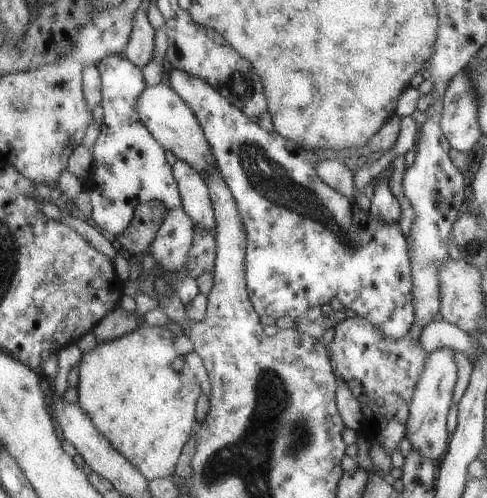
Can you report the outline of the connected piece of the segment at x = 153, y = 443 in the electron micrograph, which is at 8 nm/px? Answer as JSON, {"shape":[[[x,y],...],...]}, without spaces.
{"shape":[[[143,324],[125,336],[100,342],[92,351],[83,354],[79,361],[79,382],[76,386],[79,404],[114,447],[149,480],[175,475],[175,466],[191,438],[193,422],[197,420],[195,410],[201,396],[201,382],[195,375],[175,370],[175,356],[177,350],[173,332],[167,327]]]}

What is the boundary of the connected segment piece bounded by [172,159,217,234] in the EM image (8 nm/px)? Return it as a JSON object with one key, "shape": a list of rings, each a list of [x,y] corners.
{"shape":[[[181,159],[172,160],[175,178],[183,197],[184,209],[197,225],[217,234],[214,202],[204,176]]]}

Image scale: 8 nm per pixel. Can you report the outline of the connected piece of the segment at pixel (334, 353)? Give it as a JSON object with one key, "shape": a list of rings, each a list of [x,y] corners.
{"shape":[[[361,315],[346,318],[342,323],[335,326],[334,339],[328,346],[328,353],[334,366],[334,372],[338,380],[343,380],[353,396],[359,400],[361,404],[361,411],[363,412],[363,422],[369,423],[379,422],[379,420],[395,420],[399,416],[399,426],[397,430],[389,430],[389,426],[374,426],[375,432],[383,434],[385,438],[395,438],[395,442],[380,442],[382,448],[390,455],[399,448],[399,442],[406,436],[406,424],[411,414],[411,403],[416,391],[416,386],[419,384],[423,371],[426,369],[426,360],[428,352],[423,348],[423,345],[418,340],[413,340],[411,334],[407,333],[405,336],[395,340],[389,338],[378,326],[371,324],[366,318]]]}

